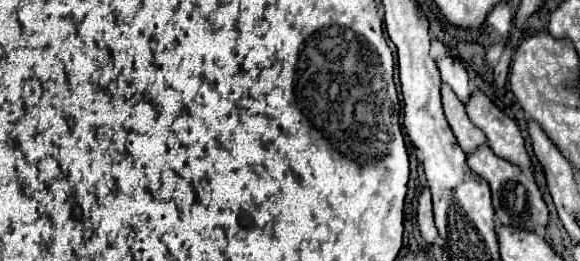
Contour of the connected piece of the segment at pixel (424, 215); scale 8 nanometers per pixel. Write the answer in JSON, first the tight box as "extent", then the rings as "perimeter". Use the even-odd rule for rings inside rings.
{"extent":[418,188,438,244],"perimeter":[[[426,188],[420,198],[418,198],[418,228],[422,238],[428,244],[434,244],[438,238],[436,226],[434,226],[434,216],[432,216],[432,198],[430,198],[430,190]]]}

